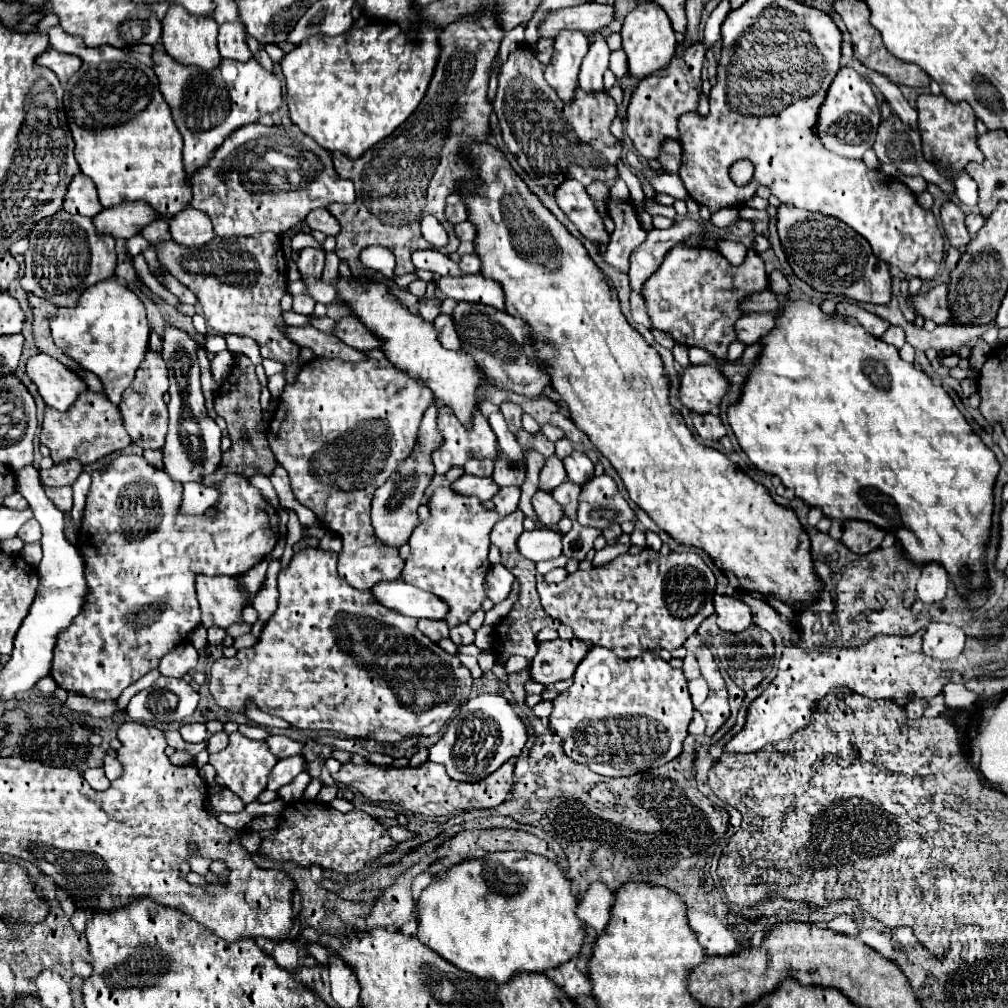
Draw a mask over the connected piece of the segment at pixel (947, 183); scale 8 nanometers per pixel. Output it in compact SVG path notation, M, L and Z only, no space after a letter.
M890 115L880 123L874 151L880 163L894 163L906 175L924 175L928 183L938 185L947 194L954 192L953 183L924 161L920 133L906 127L896 115Z

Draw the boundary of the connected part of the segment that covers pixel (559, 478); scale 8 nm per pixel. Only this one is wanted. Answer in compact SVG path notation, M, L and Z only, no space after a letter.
M552 455L552 457L546 459L546 465L540 471L540 485L538 485L538 489L552 493L566 479L568 477L566 477L566 471L564 471L564 463L558 461L556 455Z

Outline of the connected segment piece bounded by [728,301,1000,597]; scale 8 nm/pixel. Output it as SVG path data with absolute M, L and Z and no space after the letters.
M790 301L784 311L778 315L778 327L770 333L770 337L764 337L760 343L764 345L764 351L760 359L756 361L742 399L728 409L728 421L730 427L742 447L742 451L750 457L750 461L764 473L778 475L784 483L784 487L794 489L796 497L800 497L810 507L820 507L826 517L848 521L868 521L876 527L882 527L884 531L892 531L900 549L906 553L906 557L916 565L926 563L938 563L948 571L948 577L952 579L956 591L960 597L966 597L970 591L984 591L990 585L986 561L982 561L986 553L986 545L990 541L992 533L992 513L994 513L994 483L1000 473L1000 463L996 461L996 455L982 443L978 435L974 435L970 423L966 417L958 411L950 395L944 391L942 385L934 385L932 379L918 371L912 363L906 363L900 359L898 349L894 345L888 345L872 335L868 335L858 323L848 325L842 317L828 317L820 311L818 305L812 305L808 301Z

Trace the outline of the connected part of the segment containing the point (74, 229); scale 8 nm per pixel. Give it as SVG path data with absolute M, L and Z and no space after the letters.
M58 211L34 225L28 235L28 251L24 253L26 269L20 277L24 291L44 297L56 307L74 307L84 287L110 279L116 267L116 241L110 235L98 233L92 219Z

